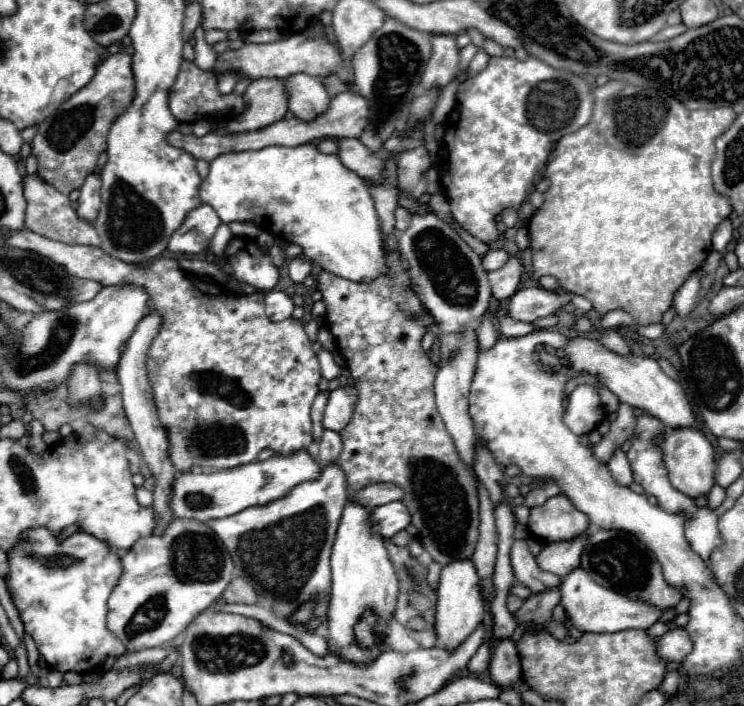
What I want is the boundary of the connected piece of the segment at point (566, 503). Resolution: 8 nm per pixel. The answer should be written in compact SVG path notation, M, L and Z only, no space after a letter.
M557 494L545 504L531 508L527 528L541 540L559 542L583 534L589 528L589 520L571 504L567 496Z

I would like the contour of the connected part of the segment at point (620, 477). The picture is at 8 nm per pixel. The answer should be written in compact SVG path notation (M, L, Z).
M617 448L617 450L613 452L613 456L611 456L611 460L609 460L607 466L609 466L613 478L615 478L619 484L629 486L629 484L633 482L633 472L631 472L631 466L629 466L629 460L627 460L627 454L625 454L621 448Z

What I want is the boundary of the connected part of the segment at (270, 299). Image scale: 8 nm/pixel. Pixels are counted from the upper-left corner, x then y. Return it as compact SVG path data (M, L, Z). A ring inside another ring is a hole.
M271 290L271 292L265 292L265 308L267 308L267 316L271 320L279 322L293 314L295 304L289 294L285 294L281 290Z

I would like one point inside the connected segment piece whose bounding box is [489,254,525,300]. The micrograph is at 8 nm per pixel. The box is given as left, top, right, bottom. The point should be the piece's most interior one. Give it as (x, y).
(504, 282)

